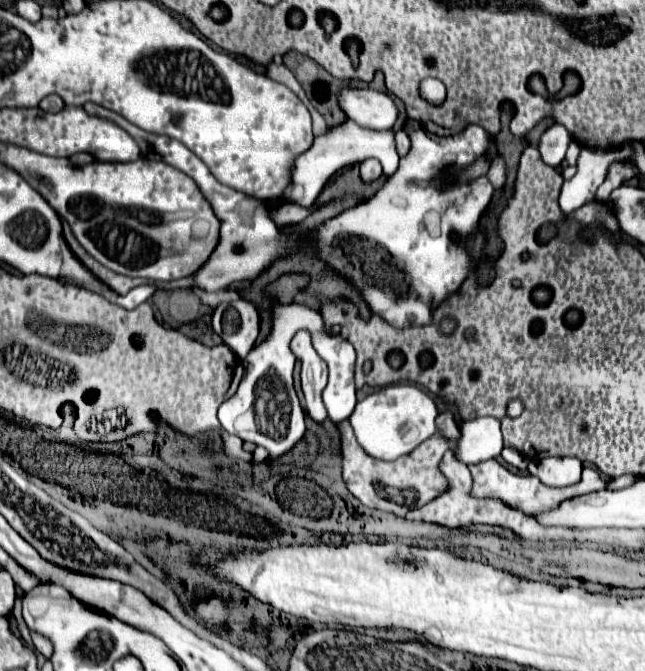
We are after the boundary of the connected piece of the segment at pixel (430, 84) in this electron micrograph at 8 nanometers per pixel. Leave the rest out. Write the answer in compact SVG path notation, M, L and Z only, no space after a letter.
M424 79L422 91L424 91L424 97L434 105L440 105L446 97L446 89L438 79Z

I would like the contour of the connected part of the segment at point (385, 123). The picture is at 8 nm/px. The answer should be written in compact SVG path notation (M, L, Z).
M342 89L340 107L346 117L370 129L390 129L398 117L396 103L386 93L374 89Z

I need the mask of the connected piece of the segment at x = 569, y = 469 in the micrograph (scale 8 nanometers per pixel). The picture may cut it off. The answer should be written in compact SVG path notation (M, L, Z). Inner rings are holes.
M546 457L530 463L528 471L548 487L570 487L580 481L582 463L574 457Z

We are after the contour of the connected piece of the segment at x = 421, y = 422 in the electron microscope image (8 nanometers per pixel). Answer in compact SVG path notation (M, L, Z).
M416 384L388 385L358 401L354 413L350 415L350 425L356 441L370 457L394 461L408 453L408 445L420 445L420 441L426 441L436 433L436 403Z

